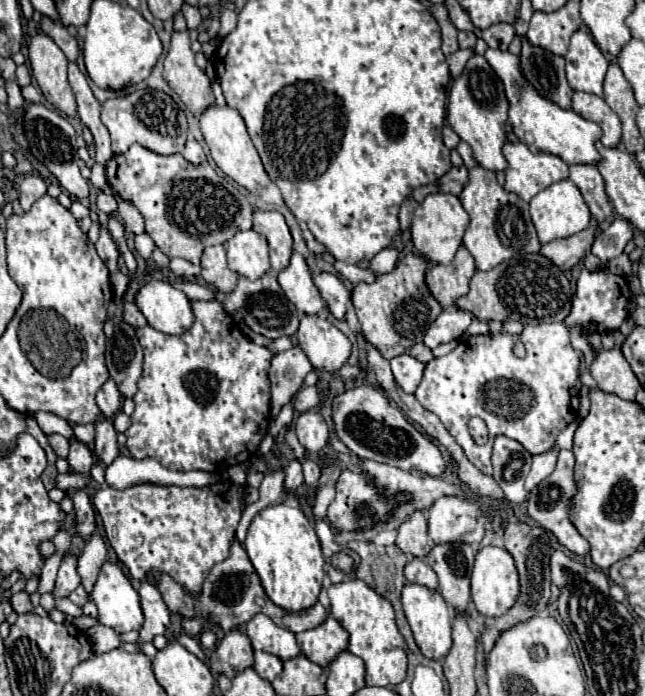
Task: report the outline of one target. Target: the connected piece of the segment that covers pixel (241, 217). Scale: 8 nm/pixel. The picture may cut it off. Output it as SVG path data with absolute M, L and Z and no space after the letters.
M133 144L125 154L107 162L107 182L145 216L147 234L169 258L179 256L199 264L207 246L223 244L239 230L253 226L253 206L247 198L211 166L193 166L181 154L159 156Z

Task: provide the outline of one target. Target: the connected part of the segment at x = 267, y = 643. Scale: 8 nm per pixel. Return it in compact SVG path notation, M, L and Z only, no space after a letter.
M257 614L247 622L247 636L253 644L253 650L275 654L281 660L289 660L299 656L299 646L295 634L287 628L279 628L265 614Z

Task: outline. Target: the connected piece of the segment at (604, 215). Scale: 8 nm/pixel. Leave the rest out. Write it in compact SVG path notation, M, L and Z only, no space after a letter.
M579 164L579 166L569 166L569 180L581 190L593 218L603 224L609 220L613 208L609 204L609 198L605 194L605 188L603 188L603 178L597 170L597 166L585 166L585 164Z

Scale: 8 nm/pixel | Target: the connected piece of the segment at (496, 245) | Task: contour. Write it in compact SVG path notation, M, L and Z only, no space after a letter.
M481 166L469 170L469 182L459 196L465 212L469 214L471 222L463 236L463 246L475 258L477 270L491 270L497 264L517 256L517 254L537 254L541 244L537 240L535 226L529 216L529 204L519 196L503 190L497 180L495 172L489 172Z

